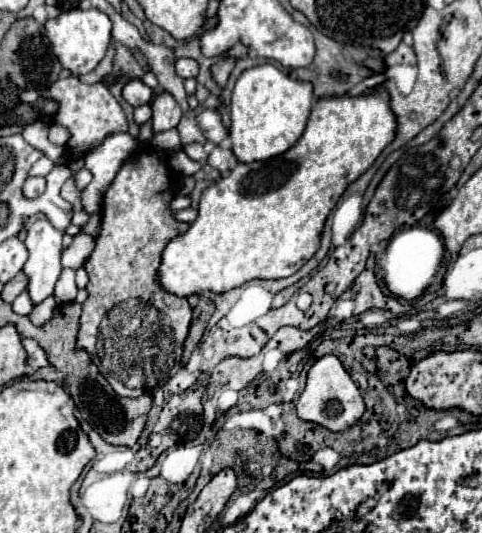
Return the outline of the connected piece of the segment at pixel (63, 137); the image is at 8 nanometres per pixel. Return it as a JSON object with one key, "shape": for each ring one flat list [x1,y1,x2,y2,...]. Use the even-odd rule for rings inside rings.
{"shape":[[52,124,52,126,50,126,48,140,50,140,52,144,64,146,64,144,66,144,66,140,68,140,68,130,66,130,64,126,60,126,60,124]]}

